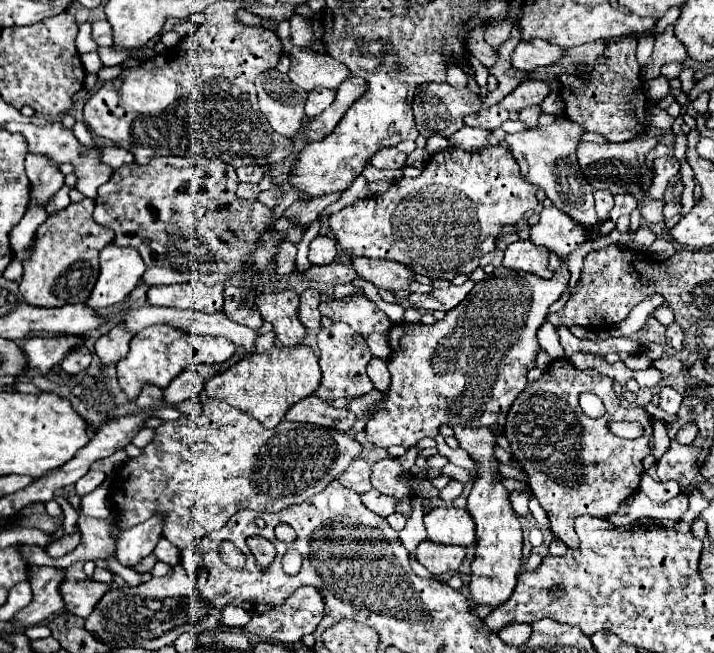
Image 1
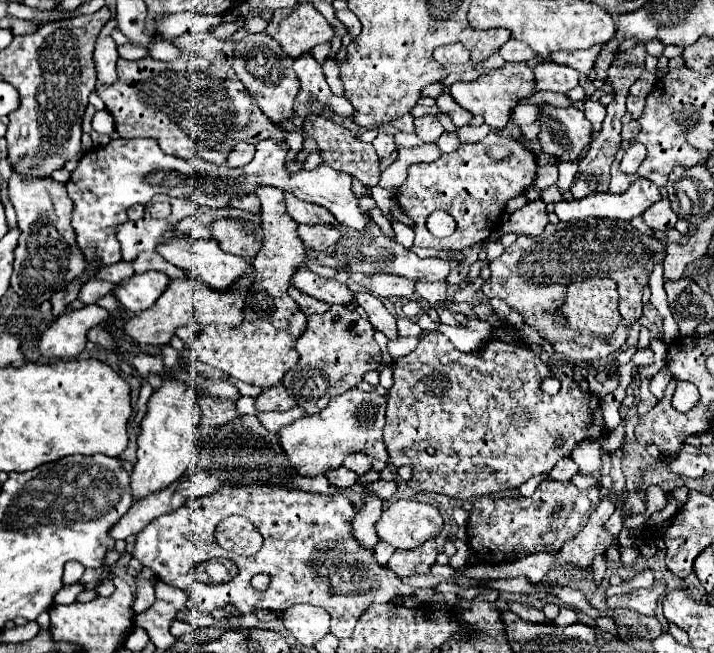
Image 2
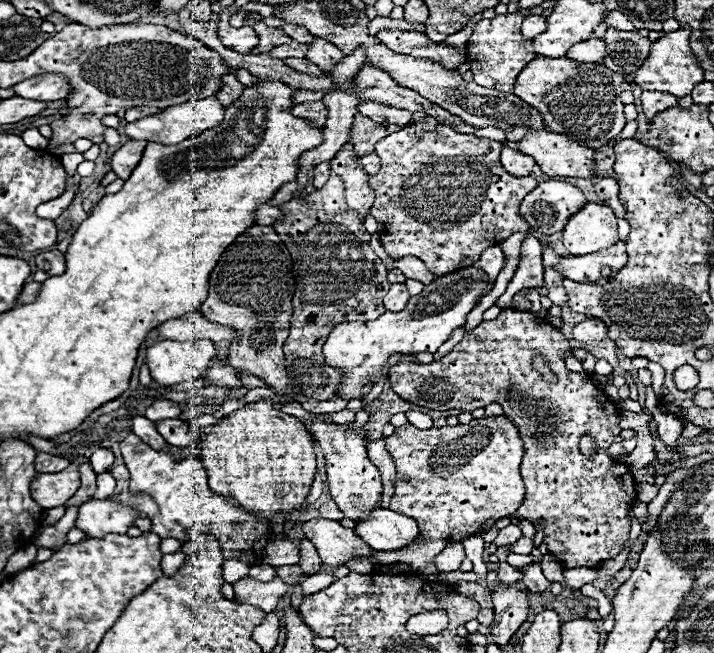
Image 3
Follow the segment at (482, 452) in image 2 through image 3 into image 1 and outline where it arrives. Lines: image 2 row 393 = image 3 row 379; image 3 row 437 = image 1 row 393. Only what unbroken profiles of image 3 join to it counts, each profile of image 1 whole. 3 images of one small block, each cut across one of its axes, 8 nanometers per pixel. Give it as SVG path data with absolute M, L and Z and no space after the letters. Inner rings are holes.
M558 360L558 376L544 374L540 380L526 384L524 392L514 400L508 412L508 418L506 418L506 428L504 428L504 434L512 448L512 456L524 468L526 478L528 478L528 488L532 490L540 506L546 510L554 536L560 538L570 548L578 548L578 540L574 532L576 516L594 514L596 518L606 518L610 514L616 514L622 500L626 500L630 494L636 492L640 476L644 474L642 460L650 454L650 432L652 432L650 414L642 406L638 406L638 410L624 408L620 398L614 392L612 378L598 374L596 370L588 370L588 372L576 370L566 360ZM582 392L594 392L594 394L598 392L598 396L602 398L606 406L606 414L600 418L586 416L578 404L578 398ZM608 420L638 420L644 426L644 436L634 438L634 440L614 436L608 430Z

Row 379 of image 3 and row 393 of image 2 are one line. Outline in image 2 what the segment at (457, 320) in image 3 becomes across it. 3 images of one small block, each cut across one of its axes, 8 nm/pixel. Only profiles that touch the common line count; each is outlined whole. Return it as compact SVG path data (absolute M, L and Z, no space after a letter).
M356 388L336 396L322 412L314 414L314 416L304 416L288 426L284 426L280 430L280 444L284 448L284 452L288 454L292 466L298 470L298 474L302 476L318 476L328 472L330 468L338 468L344 458L352 452L364 452L376 460L388 462L388 454L386 454L386 446L382 440L382 428L386 422L386 398L380 396L378 392L360 392Z

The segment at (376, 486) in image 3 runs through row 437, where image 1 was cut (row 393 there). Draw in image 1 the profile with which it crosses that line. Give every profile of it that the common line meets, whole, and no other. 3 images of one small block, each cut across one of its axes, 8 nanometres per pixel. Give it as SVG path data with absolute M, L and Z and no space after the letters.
M334 322L328 328L318 332L318 348L320 348L320 368L322 368L322 382L316 388L314 396L320 400L336 400L336 398L358 398L374 388L372 380L366 374L366 364L372 358L368 344L360 334L354 334L350 326L344 322Z

